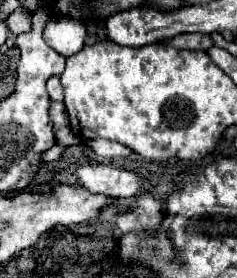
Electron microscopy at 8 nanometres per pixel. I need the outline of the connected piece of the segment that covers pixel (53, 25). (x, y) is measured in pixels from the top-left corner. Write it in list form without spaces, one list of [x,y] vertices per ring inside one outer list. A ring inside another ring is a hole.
[[[56,16],[44,28],[44,40],[58,54],[72,56],[82,50],[86,42],[86,26],[84,22],[70,16]]]

